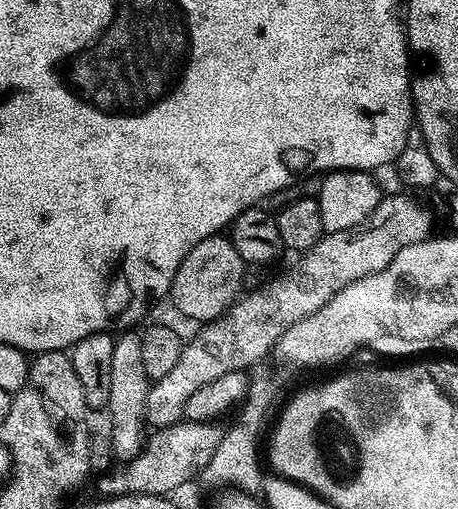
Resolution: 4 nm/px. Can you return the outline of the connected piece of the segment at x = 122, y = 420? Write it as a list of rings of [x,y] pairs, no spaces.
[[[141,332],[126,333],[115,340],[112,347],[112,387],[110,388],[110,424],[111,451],[119,462],[127,463],[138,453],[146,443],[147,434],[142,433],[142,425],[146,421],[146,400],[152,384],[150,377],[144,371],[144,358],[140,343]]]

